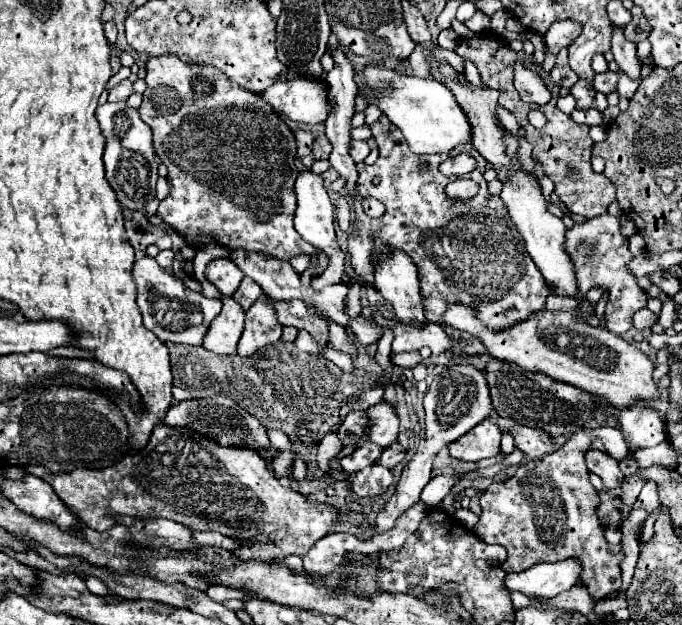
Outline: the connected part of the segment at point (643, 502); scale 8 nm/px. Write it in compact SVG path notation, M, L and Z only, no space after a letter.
M645 482L643 490L641 490L639 498L637 498L637 502L633 504L633 508L643 508L647 514L651 514L651 512L659 512L659 506L661 506L661 504L659 504L659 500L657 500L655 484Z

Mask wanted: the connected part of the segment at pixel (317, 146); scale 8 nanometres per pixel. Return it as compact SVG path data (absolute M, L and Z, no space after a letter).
M317 136L313 142L313 154L317 160L327 160L331 154L331 144L327 140L327 136Z

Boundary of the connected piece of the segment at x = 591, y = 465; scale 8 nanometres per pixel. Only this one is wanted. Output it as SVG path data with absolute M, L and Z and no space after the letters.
M591 450L591 452L587 452L585 460L587 460L589 472L591 472L591 474L597 474L597 476L603 480L603 484L605 484L607 490L615 490L615 488L621 486L623 474L621 474L619 464L617 464L615 458L611 458L611 456L605 454L605 452Z

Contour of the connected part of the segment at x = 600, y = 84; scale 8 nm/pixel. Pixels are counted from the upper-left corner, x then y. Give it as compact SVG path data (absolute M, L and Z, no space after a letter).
M609 70L607 74L605 74L605 72L603 72L603 74L595 74L595 80L593 80L595 86L593 86L593 88L595 88L597 92L601 92L601 94L607 96L607 94L615 92L615 88L617 88L617 78L619 78L619 76L617 76L615 72L611 72L611 70Z

